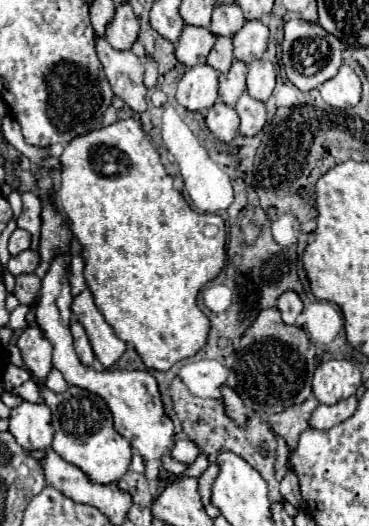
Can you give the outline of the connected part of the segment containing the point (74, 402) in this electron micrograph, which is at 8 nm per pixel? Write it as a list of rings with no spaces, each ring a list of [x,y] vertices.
[[[34,375],[32,379],[36,381],[44,403],[52,411],[52,427],[54,427],[52,449],[60,453],[68,463],[84,471],[92,483],[100,483],[100,485],[118,483],[128,471],[132,449],[130,449],[130,443],[114,429],[112,413],[108,405],[98,395],[86,389],[68,387],[64,393],[54,393]]]

